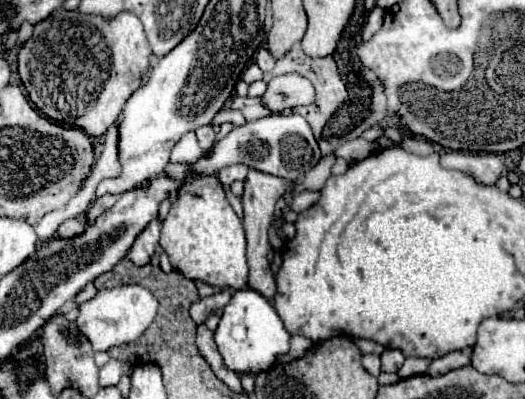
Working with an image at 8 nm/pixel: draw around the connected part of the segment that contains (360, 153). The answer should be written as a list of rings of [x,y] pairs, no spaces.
[[[358,138],[358,140],[354,140],[354,142],[342,144],[342,146],[334,152],[334,156],[336,156],[336,158],[342,156],[342,158],[348,160],[350,164],[354,164],[354,162],[370,156],[372,150],[374,150],[374,142],[366,142],[364,138]]]

